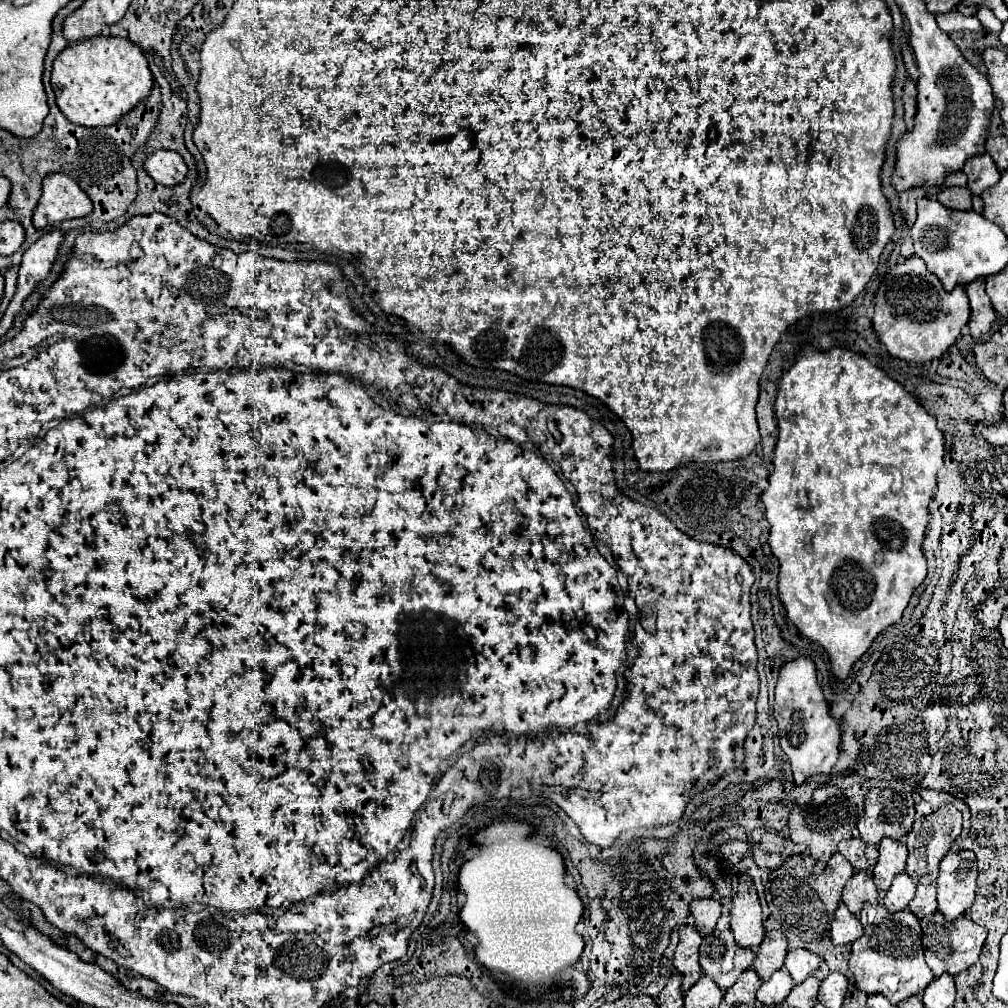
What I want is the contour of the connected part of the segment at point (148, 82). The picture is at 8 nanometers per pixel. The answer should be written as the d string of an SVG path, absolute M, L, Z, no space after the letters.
M96 36L68 46L54 60L52 88L56 104L70 122L80 126L110 126L134 110L152 90L152 72L138 46L126 38Z

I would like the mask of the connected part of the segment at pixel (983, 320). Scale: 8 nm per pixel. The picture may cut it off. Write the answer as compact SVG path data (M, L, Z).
M976 278L976 282L970 282L966 286L966 294L970 300L970 308L972 308L968 328L974 338L984 338L996 320L996 312L992 308L992 302L990 302L984 286L986 286L984 278Z

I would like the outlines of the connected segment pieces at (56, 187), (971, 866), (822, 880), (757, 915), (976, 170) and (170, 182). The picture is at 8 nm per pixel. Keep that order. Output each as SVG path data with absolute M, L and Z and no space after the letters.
M50 174L42 182L42 196L32 222L42 230L56 222L84 218L90 212L92 200L72 178L64 174Z
M972 850L948 852L940 862L938 874L938 910L946 920L954 920L964 914L976 896L978 864Z
M840 852L832 854L822 874L812 874L812 882L808 882L808 886L816 890L816 898L820 898L820 906L824 906L828 914L836 912L842 902L842 888L852 874L854 866Z
M740 876L740 886L736 896L732 898L730 910L730 930L738 946L756 948L764 940L764 916L758 900L758 892L750 876Z
M988 154L968 158L964 162L964 174L968 176L968 190L976 196L1000 180L1000 172Z
M156 150L150 156L150 160L146 158L144 168L162 186L176 186L184 182L188 174L188 168L184 160L180 158L180 154L170 152L170 150Z

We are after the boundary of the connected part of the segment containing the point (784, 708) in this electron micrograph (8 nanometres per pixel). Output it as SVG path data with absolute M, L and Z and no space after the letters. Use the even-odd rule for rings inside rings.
M798 656L780 666L774 718L780 726L780 746L790 758L796 784L802 784L804 780L818 774L828 774L832 770L840 756L842 722L830 714L830 706L822 694L816 678L816 666L810 656Z

